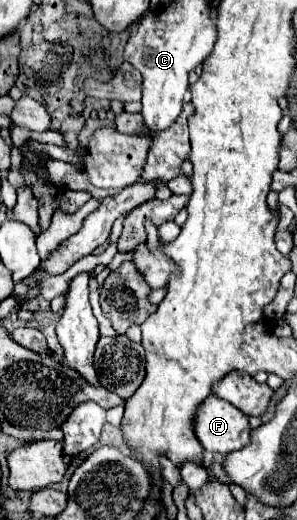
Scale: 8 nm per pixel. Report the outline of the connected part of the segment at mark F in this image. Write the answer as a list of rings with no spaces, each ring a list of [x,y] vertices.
[[[209,396],[197,410],[195,432],[207,452],[229,454],[251,442],[249,418],[217,396]]]

